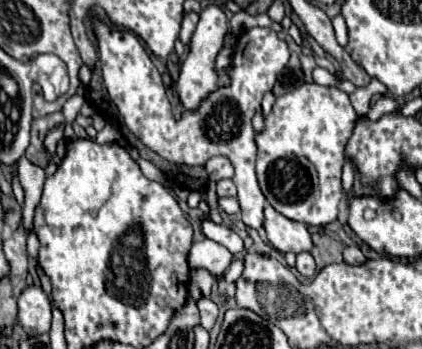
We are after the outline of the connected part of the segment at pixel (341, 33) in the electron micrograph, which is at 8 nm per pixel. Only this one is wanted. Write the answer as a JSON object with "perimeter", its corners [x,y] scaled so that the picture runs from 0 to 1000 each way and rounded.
{"perimeter":[[[794,46],[789,52],[789,80],[794,80],[794,109],[808,132],[822,126],[822,74],[818,74],[818,57],[808,46]]]}

